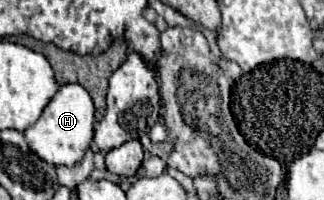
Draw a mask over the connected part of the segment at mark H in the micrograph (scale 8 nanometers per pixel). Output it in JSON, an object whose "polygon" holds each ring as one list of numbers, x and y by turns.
{"polygon":[[65,84,57,90,57,94,51,98,51,102,45,106,41,118,31,124,25,130,25,140,29,148,45,162,49,164,63,164,63,166,73,166,83,158,87,152,91,138,93,138,93,100,89,92,81,84]]}

